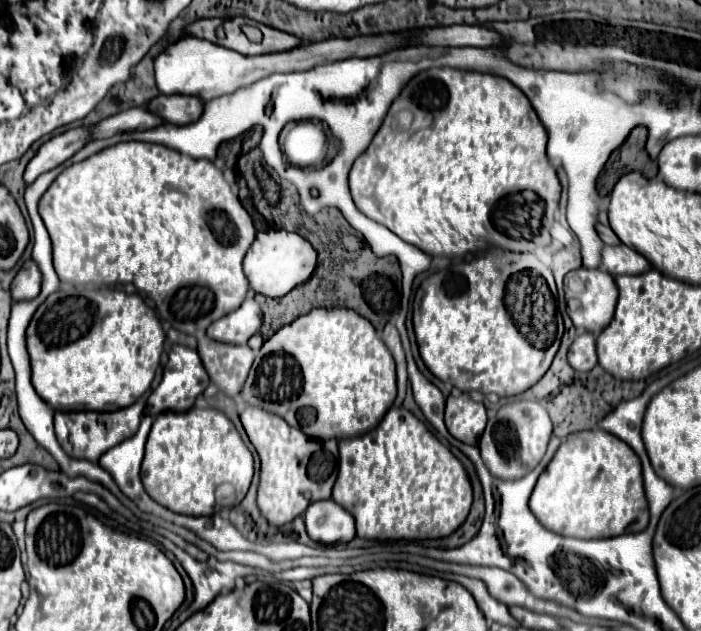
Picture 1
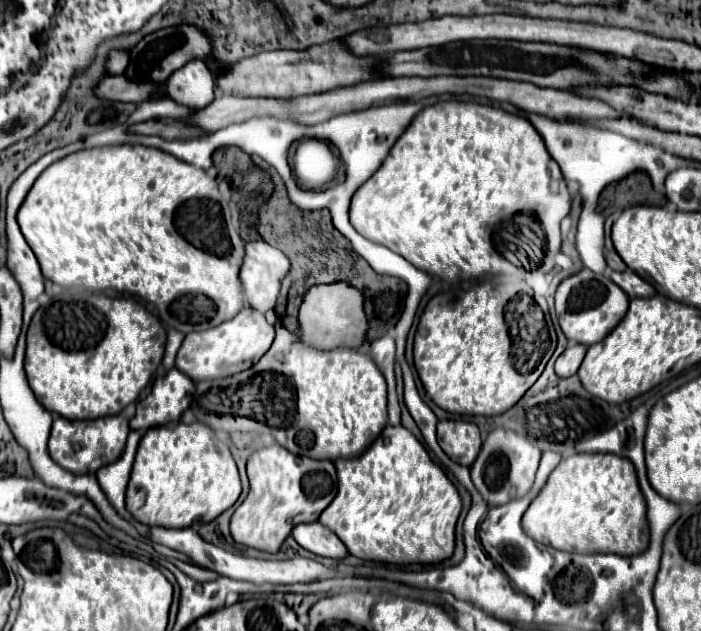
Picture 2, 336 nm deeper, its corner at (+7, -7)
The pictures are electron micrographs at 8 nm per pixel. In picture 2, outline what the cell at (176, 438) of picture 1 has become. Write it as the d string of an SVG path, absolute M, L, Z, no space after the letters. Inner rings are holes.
M205 423L161 425L143 435L127 487L127 511L143 525L175 529L209 523L227 511L239 495L241 481L231 451Z

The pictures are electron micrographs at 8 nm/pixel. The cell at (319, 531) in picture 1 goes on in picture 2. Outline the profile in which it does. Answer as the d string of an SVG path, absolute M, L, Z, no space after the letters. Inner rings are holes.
M319 521L297 525L291 535L303 549L307 549L315 555L333 557L333 559L341 559L347 555L347 549L341 543L341 539L331 529L321 525Z

